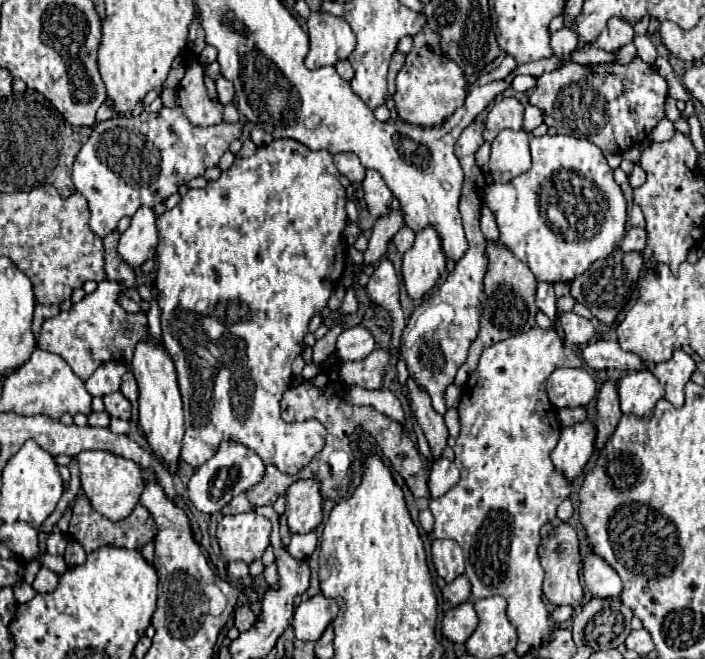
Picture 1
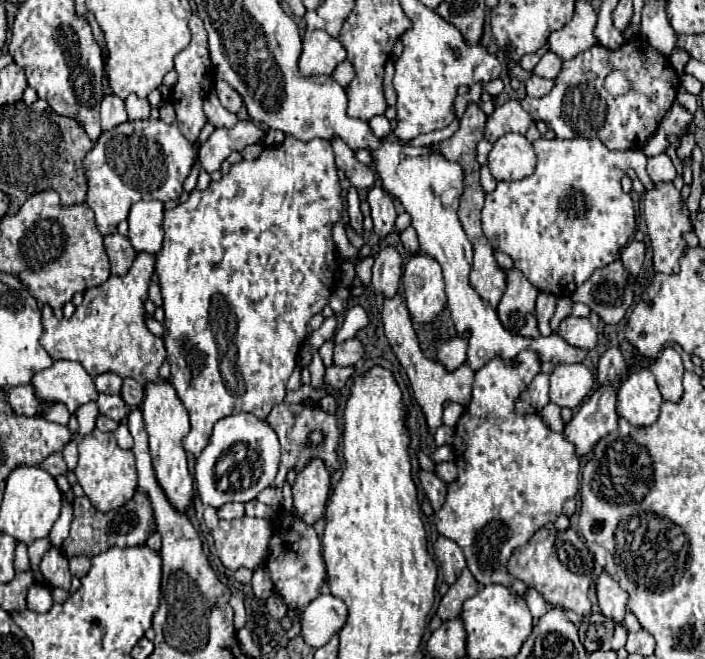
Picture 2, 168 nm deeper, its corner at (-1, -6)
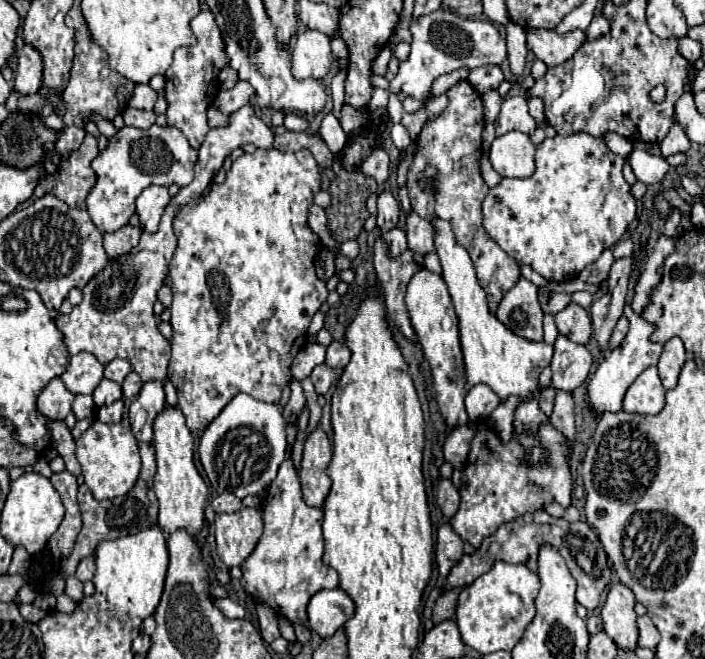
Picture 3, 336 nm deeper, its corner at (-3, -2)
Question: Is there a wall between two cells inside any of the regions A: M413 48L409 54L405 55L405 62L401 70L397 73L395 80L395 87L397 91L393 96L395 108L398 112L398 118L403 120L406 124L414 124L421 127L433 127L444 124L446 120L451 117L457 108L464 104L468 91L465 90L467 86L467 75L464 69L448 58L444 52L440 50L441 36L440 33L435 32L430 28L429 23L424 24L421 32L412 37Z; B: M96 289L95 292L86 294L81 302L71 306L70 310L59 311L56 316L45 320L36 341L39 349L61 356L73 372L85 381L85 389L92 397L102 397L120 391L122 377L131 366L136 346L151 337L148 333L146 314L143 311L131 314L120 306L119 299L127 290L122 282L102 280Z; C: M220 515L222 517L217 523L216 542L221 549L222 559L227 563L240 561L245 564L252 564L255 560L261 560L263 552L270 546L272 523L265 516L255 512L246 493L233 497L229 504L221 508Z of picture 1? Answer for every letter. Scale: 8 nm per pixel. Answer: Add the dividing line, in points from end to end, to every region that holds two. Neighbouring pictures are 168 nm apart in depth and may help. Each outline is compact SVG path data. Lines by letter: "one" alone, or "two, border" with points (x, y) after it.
A: one
B: two, border (129, 367), (121, 361), (106, 361), (85, 381)
C: two, border (253, 509), (251, 508), (241, 513), (222, 515)

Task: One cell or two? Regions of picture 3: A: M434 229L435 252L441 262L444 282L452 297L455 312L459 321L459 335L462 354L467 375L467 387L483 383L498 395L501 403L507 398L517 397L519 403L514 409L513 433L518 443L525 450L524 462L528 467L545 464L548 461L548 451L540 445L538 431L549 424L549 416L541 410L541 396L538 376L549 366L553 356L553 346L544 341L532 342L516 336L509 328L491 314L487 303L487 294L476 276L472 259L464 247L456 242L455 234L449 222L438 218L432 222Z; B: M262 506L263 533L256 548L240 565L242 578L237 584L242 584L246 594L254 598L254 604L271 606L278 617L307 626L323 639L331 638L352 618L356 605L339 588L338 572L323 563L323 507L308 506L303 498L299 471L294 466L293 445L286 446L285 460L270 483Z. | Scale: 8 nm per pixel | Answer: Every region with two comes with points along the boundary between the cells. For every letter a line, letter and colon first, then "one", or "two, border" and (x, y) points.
A: one
B: two, border (338, 587), (320, 589), (308, 601), (306, 615), (309, 626)

